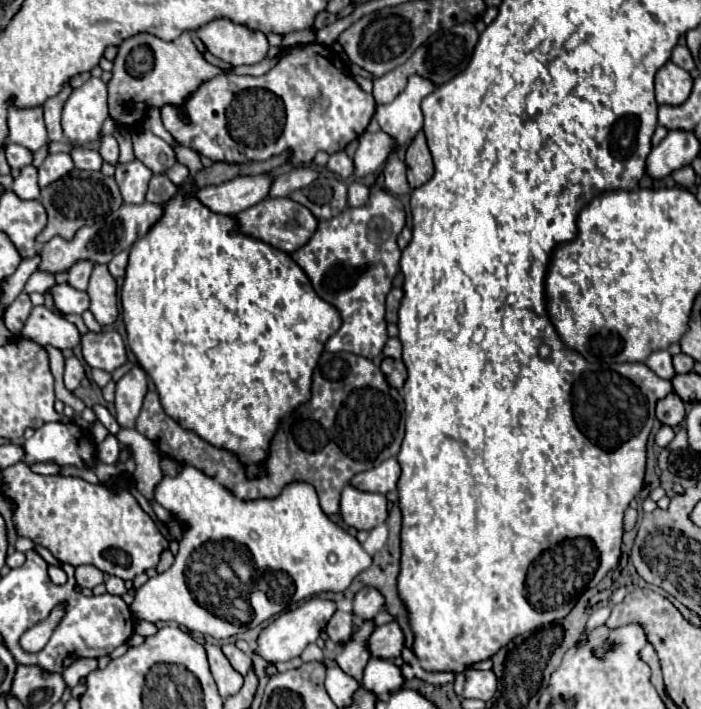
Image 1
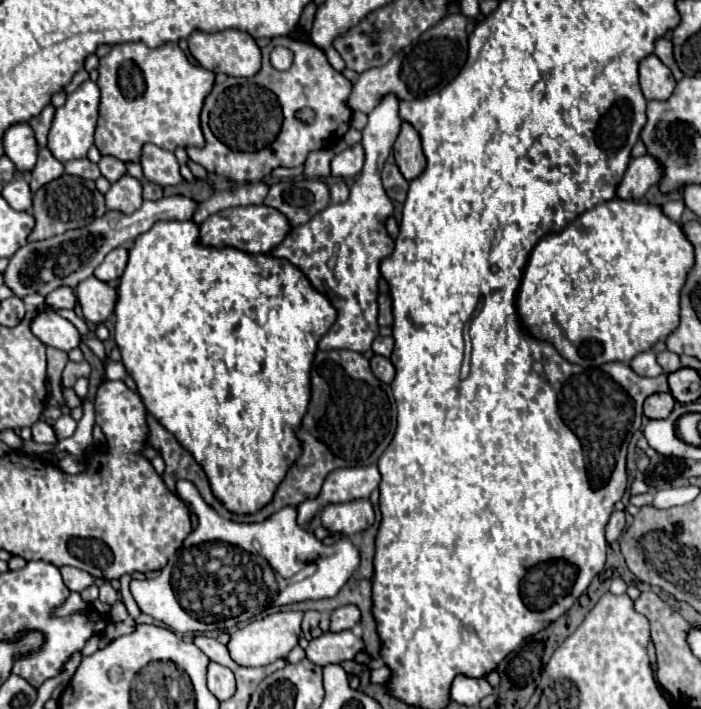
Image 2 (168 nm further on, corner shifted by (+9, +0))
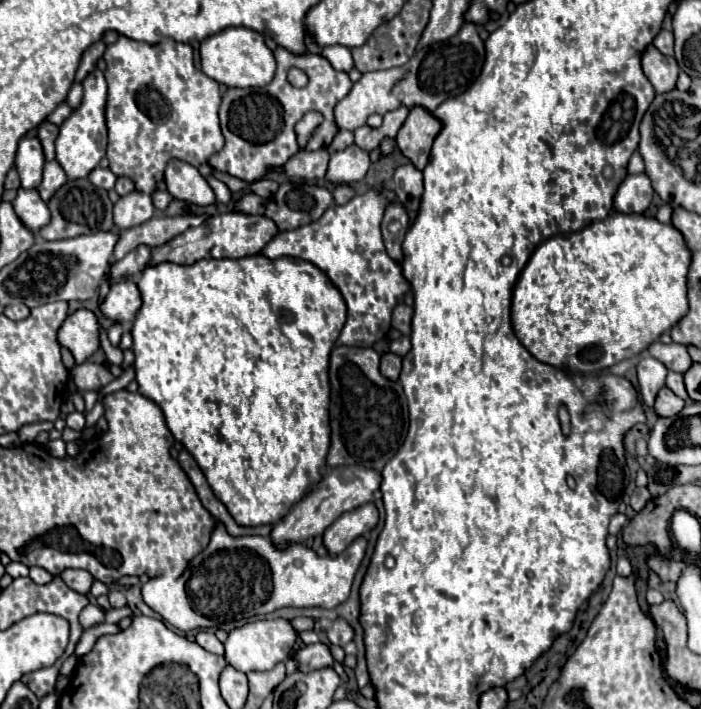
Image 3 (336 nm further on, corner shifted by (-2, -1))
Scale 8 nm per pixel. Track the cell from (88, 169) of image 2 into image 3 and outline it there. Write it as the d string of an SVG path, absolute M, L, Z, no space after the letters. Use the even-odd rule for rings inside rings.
M95 168L91 174L89 174L89 180L99 186L99 188L105 188L105 190L111 190L115 186L115 180L117 176L111 172L111 170L105 170L105 168Z

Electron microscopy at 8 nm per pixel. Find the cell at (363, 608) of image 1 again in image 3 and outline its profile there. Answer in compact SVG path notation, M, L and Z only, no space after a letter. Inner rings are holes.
M337 618L337 620L333 622L333 626L327 630L327 638L329 638L331 644L343 648L347 642L351 642L353 630L351 630L351 626L349 626L343 618Z

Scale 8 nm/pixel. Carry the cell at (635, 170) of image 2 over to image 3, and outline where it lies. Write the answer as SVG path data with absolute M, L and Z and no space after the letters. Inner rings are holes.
M645 174L627 176L615 192L615 212L643 214L653 198L651 180Z

